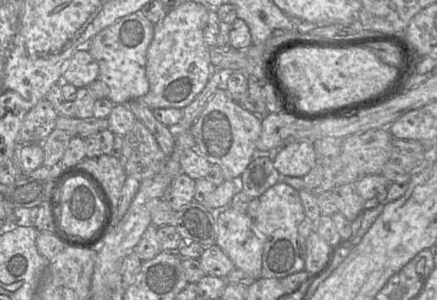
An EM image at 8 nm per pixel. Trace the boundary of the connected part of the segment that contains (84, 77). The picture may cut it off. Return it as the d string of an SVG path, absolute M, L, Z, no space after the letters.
M81 48L74 52L62 75L63 82L76 88L87 87L99 76L99 64L90 52Z

